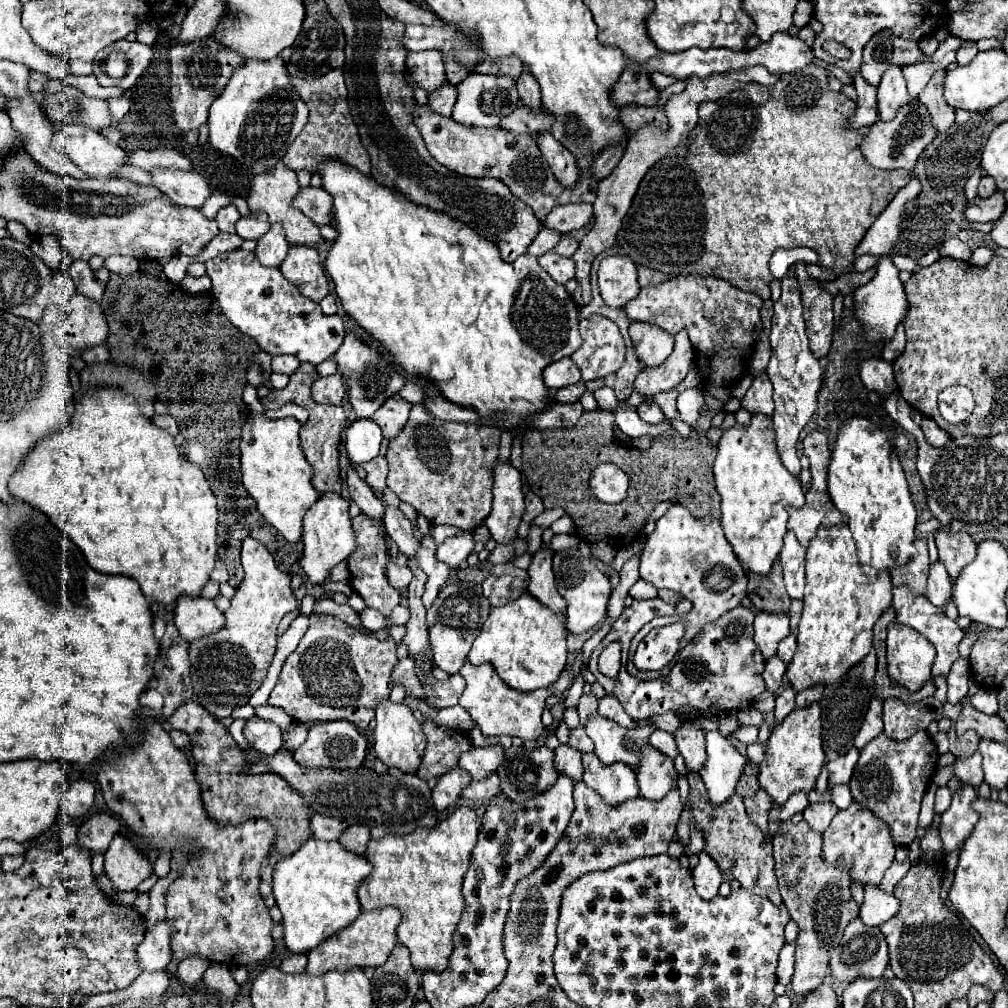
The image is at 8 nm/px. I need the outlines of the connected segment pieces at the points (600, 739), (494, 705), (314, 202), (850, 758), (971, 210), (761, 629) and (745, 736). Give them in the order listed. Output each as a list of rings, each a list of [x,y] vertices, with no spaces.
[[[592,713],[588,717],[588,723],[584,725],[584,729],[594,743],[594,753],[602,763],[610,765],[610,763],[622,761],[630,767],[638,765],[640,747],[648,743],[650,733],[654,731],[654,727],[624,729],[614,721],[600,717],[598,713]]]
[[[468,659],[464,661],[458,673],[466,681],[464,693],[460,695],[460,705],[472,715],[472,719],[478,723],[480,731],[486,737],[510,735],[526,741],[526,739],[540,739],[546,733],[546,727],[542,725],[540,717],[544,711],[544,703],[550,697],[548,689],[538,689],[532,693],[520,693],[516,689],[508,689],[508,685],[504,685],[500,677],[496,677],[496,671],[492,669],[492,665],[488,663],[472,665]]]
[[[302,187],[292,203],[318,225],[328,225],[332,219],[332,197],[322,187]]]
[[[852,747],[846,755],[840,755],[838,759],[830,761],[828,763],[828,771],[830,771],[830,777],[828,777],[828,785],[834,787],[838,783],[848,783],[850,777],[852,777],[852,769],[858,761],[858,749]]]
[[[994,193],[990,195],[988,199],[982,199],[982,197],[976,197],[976,199],[970,199],[966,201],[966,209],[964,209],[964,217],[968,221],[978,221],[978,223],[990,223],[990,221],[996,221],[1002,211],[1004,211],[1004,197],[1002,193]]]
[[[760,611],[754,619],[754,641],[760,647],[764,659],[770,659],[772,655],[776,655],[776,647],[778,643],[790,633],[790,617],[788,613],[766,613]]]
[[[740,725],[736,731],[732,731],[732,735],[742,741],[742,743],[754,743],[758,739],[758,727],[752,725]]]

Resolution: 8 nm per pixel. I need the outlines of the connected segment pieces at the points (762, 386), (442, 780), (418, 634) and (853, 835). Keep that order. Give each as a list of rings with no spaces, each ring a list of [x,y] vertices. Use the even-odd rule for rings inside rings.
[[[766,371],[754,377],[752,387],[748,389],[746,397],[742,399],[741,407],[744,407],[749,413],[768,413],[772,415],[774,411],[774,401],[772,401],[772,389]]]
[[[454,767],[450,769],[448,773],[440,775],[438,777],[438,783],[436,787],[432,789],[432,803],[434,803],[434,809],[438,813],[446,811],[448,807],[454,807],[458,803],[458,797],[460,797],[460,791],[470,783],[470,775],[460,769],[460,767]]]
[[[414,569],[414,581],[408,585],[408,611],[410,619],[406,623],[406,635],[402,643],[408,647],[412,657],[420,657],[424,649],[430,647],[428,629],[426,629],[426,607],[422,605],[426,575],[420,569]]]
[[[852,803],[848,809],[838,811],[830,823],[830,827],[824,831],[824,847],[822,857],[828,863],[834,863],[850,873],[852,881],[860,881],[864,885],[878,885],[882,881],[884,871],[894,861],[894,849],[892,845],[892,833],[884,821],[880,821],[870,809],[864,809],[860,803]]]

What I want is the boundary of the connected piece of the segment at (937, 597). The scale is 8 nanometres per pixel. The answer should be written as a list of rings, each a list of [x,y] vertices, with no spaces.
[[[936,563],[930,567],[930,577],[928,577],[928,589],[926,589],[926,597],[932,605],[936,605],[938,609],[946,609],[948,601],[952,595],[952,581],[944,569],[942,563]]]

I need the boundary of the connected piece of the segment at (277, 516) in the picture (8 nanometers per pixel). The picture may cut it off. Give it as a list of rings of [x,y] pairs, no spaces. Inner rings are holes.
[[[250,413],[240,435],[242,483],[256,501],[258,513],[278,529],[286,541],[300,541],[304,513],[320,497],[310,483],[312,467],[302,455],[298,429],[300,423],[294,417],[268,419],[264,413]]]

